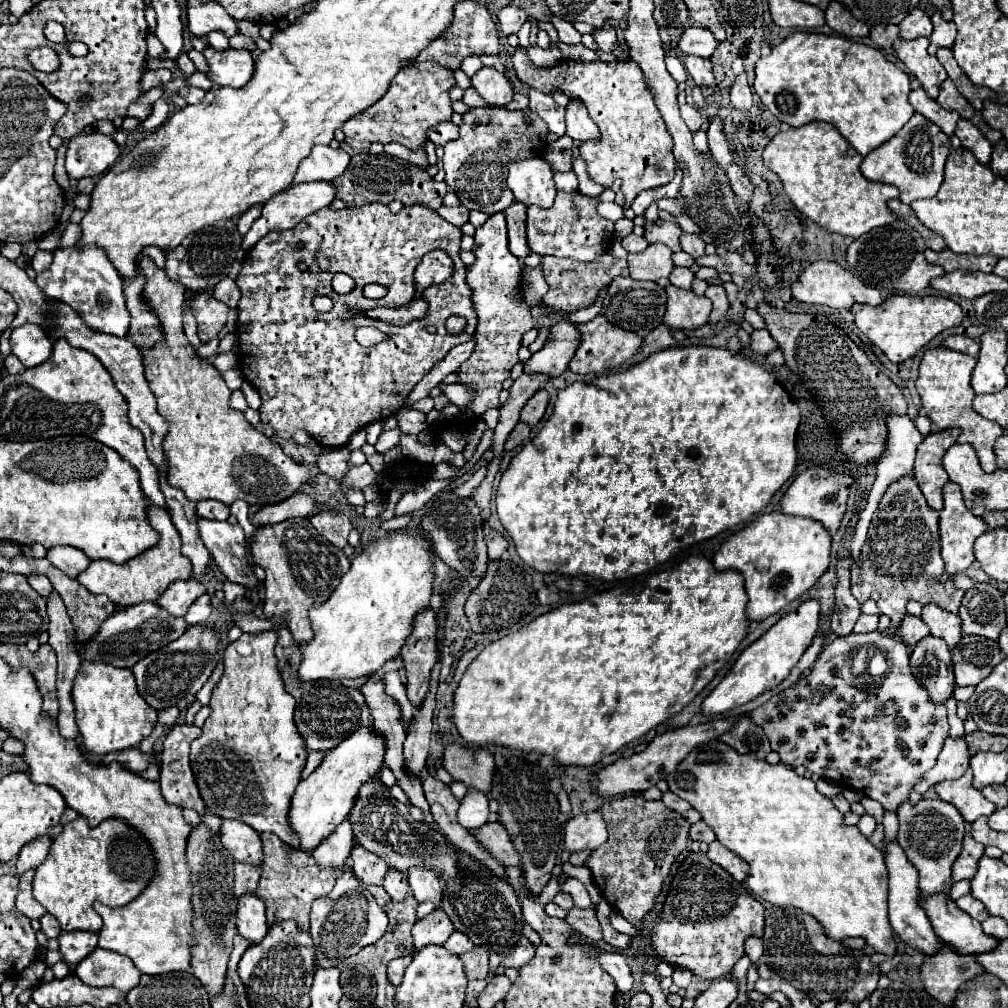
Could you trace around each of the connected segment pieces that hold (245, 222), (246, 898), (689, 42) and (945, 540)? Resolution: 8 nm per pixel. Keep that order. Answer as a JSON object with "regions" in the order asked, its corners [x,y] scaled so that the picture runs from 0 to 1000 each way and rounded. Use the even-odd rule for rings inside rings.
{"regions":[[[[250,204],[250,206],[248,206],[248,208],[244,208],[244,210],[238,214],[238,218],[236,218],[236,228],[238,228],[238,232],[240,232],[240,234],[242,234],[242,232],[248,228],[250,220],[254,218],[254,212],[252,212],[252,208],[260,208],[260,204],[258,204],[258,206]]],[[[240,887],[236,891],[236,925],[248,933],[258,935],[266,925],[266,913],[264,913],[264,899],[262,893],[256,891],[256,887]]],[[[685,26],[673,38],[673,48],[677,50],[677,54],[687,54],[687,56],[694,56],[694,58],[704,58],[706,52],[710,50],[710,46],[712,46],[710,38],[700,28]]],[[[940,478],[937,482],[937,506],[933,508],[933,532],[935,532],[935,554],[938,560],[938,567],[937,567],[937,577],[940,573],[944,573],[946,569],[956,567],[964,558],[966,558],[966,536],[976,530],[980,526],[978,518],[970,512],[966,512],[954,496],[954,488],[952,482],[946,478]]]]}

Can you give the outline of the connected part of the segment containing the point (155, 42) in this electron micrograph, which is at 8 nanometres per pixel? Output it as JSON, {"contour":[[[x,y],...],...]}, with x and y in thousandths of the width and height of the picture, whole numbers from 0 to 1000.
{"contour":[[[148,33],[146,37],[147,39],[145,39],[145,42],[147,55],[152,58],[158,58],[161,55],[161,52],[163,52],[160,42],[155,38],[155,36],[153,36],[152,33]]]}

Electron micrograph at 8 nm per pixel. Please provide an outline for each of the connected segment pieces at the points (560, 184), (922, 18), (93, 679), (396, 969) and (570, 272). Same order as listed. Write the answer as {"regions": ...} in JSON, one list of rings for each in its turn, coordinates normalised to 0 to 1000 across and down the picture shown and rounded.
{"regions":[[[[567,169],[565,171],[552,171],[550,181],[552,181],[554,188],[560,188],[560,190],[571,190],[573,188],[573,177]]],[[[913,8],[905,10],[893,22],[893,36],[897,40],[907,40],[907,38],[913,38],[913,36],[923,36],[923,34],[925,34],[925,22]]],[[[81,657],[77,671],[73,673],[71,696],[81,738],[91,748],[133,742],[151,726],[155,718],[155,704],[137,688],[133,669],[115,661],[103,661],[103,657]]],[[[401,948],[401,950],[393,950],[385,956],[385,972],[391,976],[391,978],[397,978],[399,974],[399,968],[401,968],[401,962],[403,958],[409,954],[409,948]]],[[[597,252],[589,260],[571,260],[567,256],[552,256],[552,254],[538,254],[536,266],[540,268],[540,276],[544,276],[544,292],[540,292],[540,302],[546,304],[552,310],[565,310],[565,308],[577,308],[591,300],[597,286],[601,286],[607,276],[611,274],[623,274],[623,262],[621,258],[609,256],[607,252]]]]}

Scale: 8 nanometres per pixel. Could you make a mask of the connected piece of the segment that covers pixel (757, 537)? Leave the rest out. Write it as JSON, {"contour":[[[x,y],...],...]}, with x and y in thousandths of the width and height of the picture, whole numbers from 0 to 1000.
{"contour":[[[762,508],[724,532],[708,552],[708,562],[712,565],[728,563],[738,569],[742,589],[740,607],[746,617],[752,617],[770,609],[810,579],[823,562],[823,542],[825,532],[813,518],[776,508]]]}

